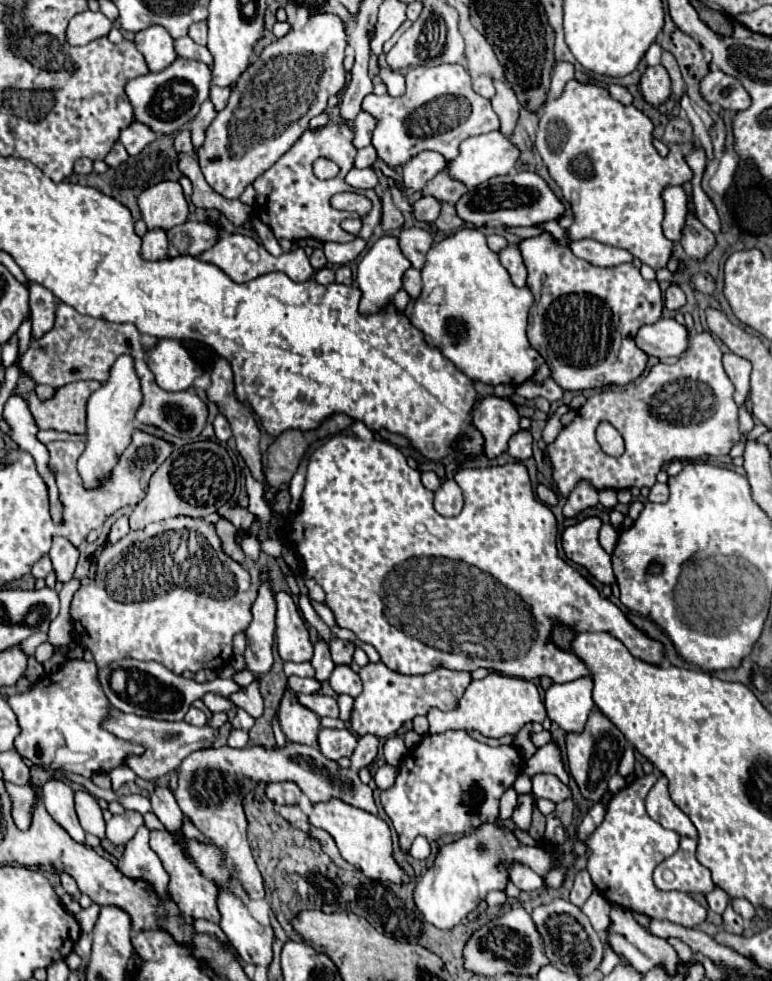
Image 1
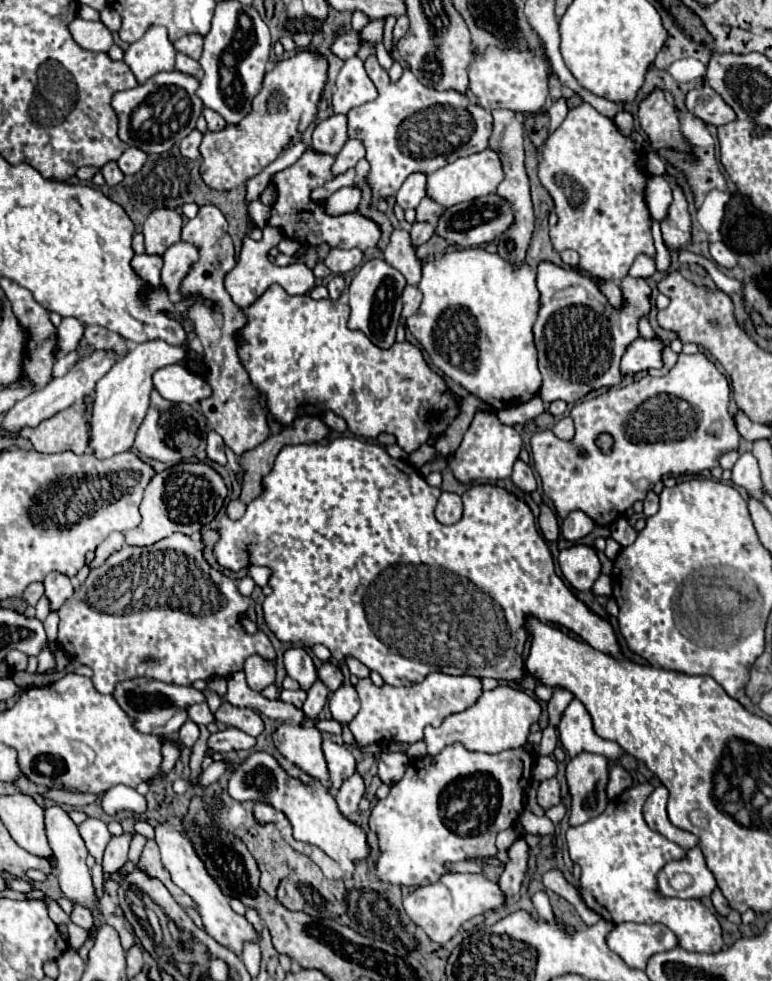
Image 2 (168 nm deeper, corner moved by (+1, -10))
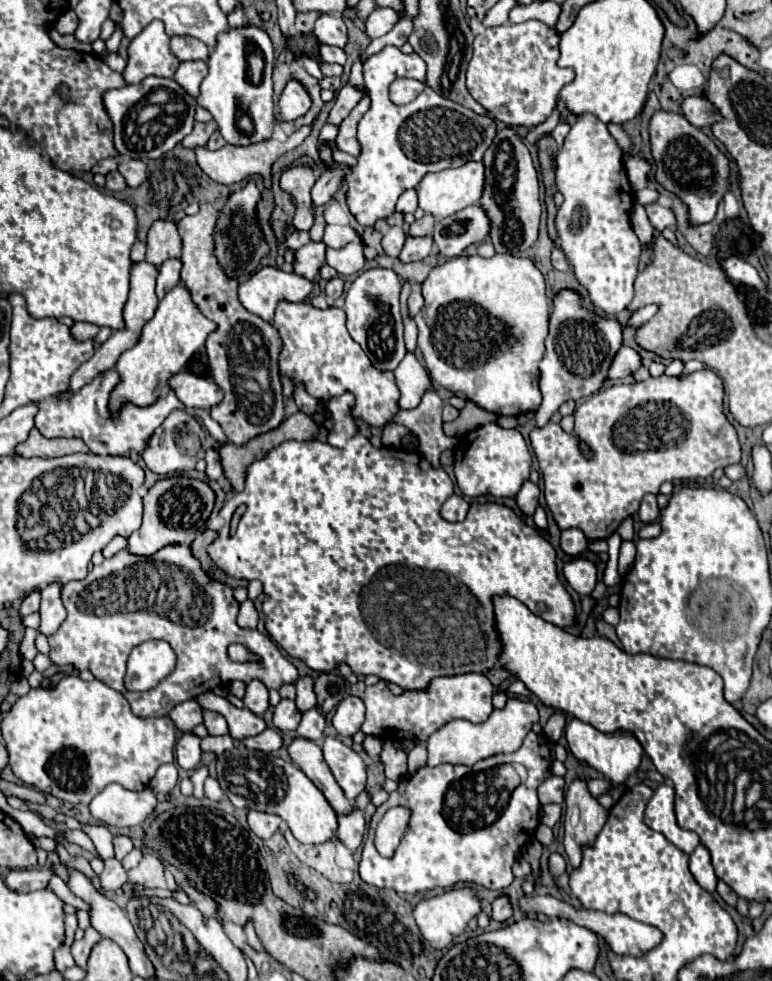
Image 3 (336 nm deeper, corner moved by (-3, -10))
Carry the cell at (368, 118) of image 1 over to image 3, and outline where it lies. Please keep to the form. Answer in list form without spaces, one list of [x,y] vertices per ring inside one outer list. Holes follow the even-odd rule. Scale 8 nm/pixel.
[[[336,163],[332,165],[332,169],[320,175],[320,179],[312,189],[312,201],[316,207],[330,201],[330,197],[340,189],[340,185],[344,183],[344,169],[348,169],[346,163]]]

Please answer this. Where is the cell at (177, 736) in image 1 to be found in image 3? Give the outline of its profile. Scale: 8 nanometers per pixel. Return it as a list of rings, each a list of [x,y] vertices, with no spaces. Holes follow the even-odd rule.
[[[266,729],[264,733],[256,735],[256,737],[246,737],[240,741],[244,747],[248,749],[256,749],[256,751],[262,751],[262,753],[272,753],[272,751],[278,751],[280,745],[282,745],[282,737],[278,731],[274,729]]]

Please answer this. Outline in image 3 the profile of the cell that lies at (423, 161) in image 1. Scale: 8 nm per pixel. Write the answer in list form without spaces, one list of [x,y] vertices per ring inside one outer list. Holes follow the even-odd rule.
[[[408,189],[400,195],[396,211],[398,213],[414,213],[418,209],[418,201],[416,201],[416,189]]]

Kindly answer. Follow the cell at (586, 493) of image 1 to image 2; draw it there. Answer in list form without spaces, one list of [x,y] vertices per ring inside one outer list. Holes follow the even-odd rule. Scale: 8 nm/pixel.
[[[576,511],[576,513],[570,513],[562,521],[562,537],[566,541],[578,541],[578,539],[586,537],[594,527],[596,525],[594,525],[594,521],[590,517],[584,517],[584,513]]]

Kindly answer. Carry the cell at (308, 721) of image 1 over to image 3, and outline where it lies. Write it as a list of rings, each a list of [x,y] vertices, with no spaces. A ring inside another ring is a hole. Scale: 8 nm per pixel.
[[[294,737],[288,745],[288,755],[292,763],[300,767],[308,775],[308,779],[312,779],[314,785],[324,793],[336,813],[348,813],[352,809],[352,803],[344,797],[344,791],[340,789],[340,785],[336,785],[336,779],[332,777],[332,771],[324,761],[322,747],[316,741]]]

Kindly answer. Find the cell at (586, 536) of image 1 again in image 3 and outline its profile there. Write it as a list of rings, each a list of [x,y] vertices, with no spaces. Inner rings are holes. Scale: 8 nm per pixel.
[[[576,557],[564,565],[564,577],[578,595],[590,595],[596,585],[596,565],[588,559]]]

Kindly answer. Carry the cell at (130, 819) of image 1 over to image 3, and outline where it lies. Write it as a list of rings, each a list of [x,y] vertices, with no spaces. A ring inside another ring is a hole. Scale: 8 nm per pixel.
[[[116,857],[106,859],[106,867],[100,873],[100,881],[102,881],[102,889],[108,889],[108,891],[116,891],[128,881],[126,869],[122,867],[122,863]]]

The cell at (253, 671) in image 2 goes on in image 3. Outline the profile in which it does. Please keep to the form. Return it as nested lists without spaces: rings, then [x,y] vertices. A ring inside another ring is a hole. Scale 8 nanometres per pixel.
[[[252,679],[248,683],[244,705],[256,715],[262,715],[268,709],[268,687],[260,679]]]

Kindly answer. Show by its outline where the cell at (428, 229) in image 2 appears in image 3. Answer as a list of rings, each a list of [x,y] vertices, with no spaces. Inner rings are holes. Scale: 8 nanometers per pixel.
[[[406,237],[404,249],[400,253],[400,261],[410,263],[410,261],[422,261],[424,257],[428,257],[428,253],[432,251],[432,237]]]

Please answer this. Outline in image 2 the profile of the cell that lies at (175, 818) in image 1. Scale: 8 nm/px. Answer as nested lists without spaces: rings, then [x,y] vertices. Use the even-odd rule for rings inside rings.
[[[168,823],[158,825],[156,827],[156,843],[158,843],[160,855],[162,855],[162,863],[168,869],[172,881],[186,895],[190,895],[192,901],[196,903],[206,933],[212,935],[224,947],[228,947],[228,949],[232,949],[234,953],[240,955],[242,953],[242,945],[246,941],[254,941],[256,939],[256,931],[246,921],[246,917],[242,917],[242,915],[232,911],[228,897],[224,897],[224,893],[220,893],[216,881],[212,881],[212,877],[208,877],[208,873],[204,873],[204,865],[200,865],[200,859],[196,857],[196,853],[192,853],[192,845],[188,845],[188,839],[184,837],[184,833],[174,831]]]

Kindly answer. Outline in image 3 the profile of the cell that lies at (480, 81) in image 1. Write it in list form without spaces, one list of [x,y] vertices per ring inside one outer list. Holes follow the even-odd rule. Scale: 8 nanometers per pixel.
[[[526,21],[518,25],[504,23],[498,27],[488,27],[482,35],[474,39],[474,55],[466,71],[466,87],[470,95],[486,109],[488,115],[510,127],[534,127],[546,121],[558,103],[560,89],[574,79],[572,69],[560,69],[556,65],[560,57],[558,39],[560,39],[558,31],[546,27],[540,21]]]

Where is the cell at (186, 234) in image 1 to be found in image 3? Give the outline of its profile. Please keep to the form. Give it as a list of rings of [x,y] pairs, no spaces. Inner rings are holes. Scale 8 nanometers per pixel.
[[[168,259],[164,265],[160,265],[160,275],[158,275],[158,285],[156,285],[156,295],[158,299],[164,299],[168,291],[172,291],[172,285],[180,283],[180,259]]]

